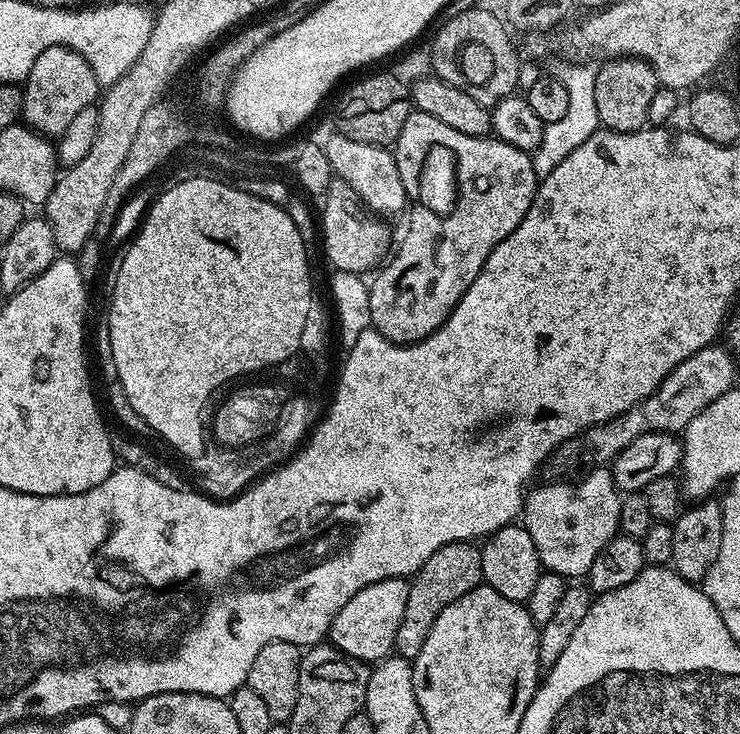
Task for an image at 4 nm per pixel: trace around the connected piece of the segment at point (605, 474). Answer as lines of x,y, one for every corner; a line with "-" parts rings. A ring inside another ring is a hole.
596,466
587,473
585,480
577,484
544,484
531,489
522,513
522,527
534,538
534,550
538,550
541,565
549,572
556,572
565,578
587,577
594,558
620,532
620,502
622,493
616,487
611,471
604,466

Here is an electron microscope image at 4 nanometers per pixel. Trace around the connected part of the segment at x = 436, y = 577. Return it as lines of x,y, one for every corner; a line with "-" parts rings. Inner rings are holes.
463,540
450,542
450,546
442,546
442,550
434,550
430,558
411,577
408,589
410,598
406,598
406,610
402,613
402,623
396,635
395,655
413,661
426,642
426,634
430,634
430,626
438,622
438,614
450,606
462,594
470,594
470,590
484,584
482,574
482,554
475,543

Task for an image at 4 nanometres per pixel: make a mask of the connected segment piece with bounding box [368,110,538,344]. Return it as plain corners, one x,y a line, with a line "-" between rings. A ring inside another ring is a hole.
415,110
406,118
394,141
394,155
404,195
416,205
407,209
408,229
396,253
395,248
391,253
392,261
390,256
387,263
375,273
377,276
371,277
368,289
370,318
371,327
390,342
413,344
426,339
444,325
454,306
458,306
462,294
466,294
474,278
478,278
494,246
505,240
519,226
522,218
526,218
538,179
529,153
509,144
501,144
492,136
458,134
458,130
446,126
446,122
438,122
438,118

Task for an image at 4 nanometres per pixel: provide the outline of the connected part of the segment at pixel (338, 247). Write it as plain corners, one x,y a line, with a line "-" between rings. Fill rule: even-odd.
339,178
333,179
322,203
324,203
324,252
328,255
329,262
333,264
331,267
338,272
361,274
367,273
367,268
375,269
389,251
388,228
384,225
387,223
369,212
361,202
360,195

